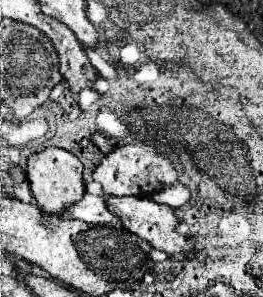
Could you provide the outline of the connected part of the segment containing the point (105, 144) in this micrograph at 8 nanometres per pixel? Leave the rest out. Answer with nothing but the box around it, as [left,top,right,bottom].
[92,133,116,153]

